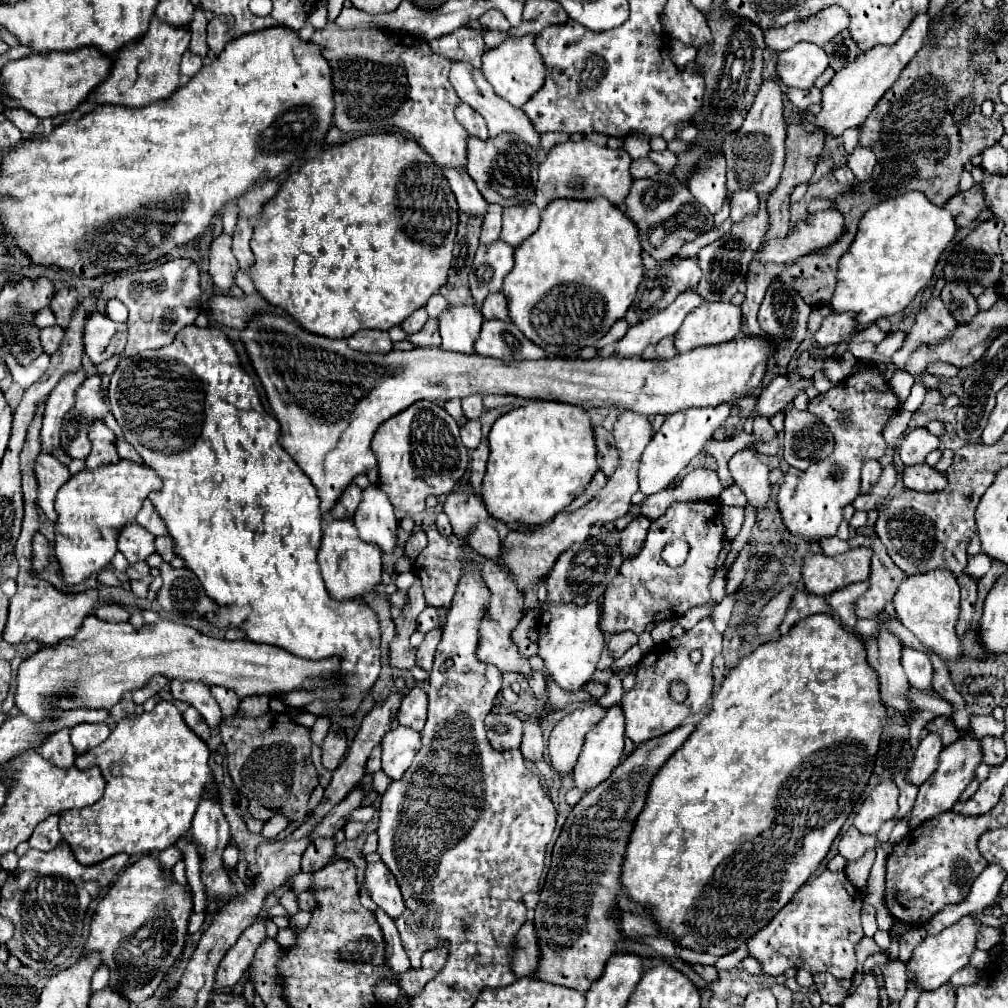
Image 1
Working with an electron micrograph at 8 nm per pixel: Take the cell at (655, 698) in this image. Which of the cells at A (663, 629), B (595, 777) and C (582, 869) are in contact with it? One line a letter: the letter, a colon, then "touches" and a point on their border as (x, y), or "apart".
A: touches (663, 640)
B: touches (624, 719)
C: touches (661, 735)

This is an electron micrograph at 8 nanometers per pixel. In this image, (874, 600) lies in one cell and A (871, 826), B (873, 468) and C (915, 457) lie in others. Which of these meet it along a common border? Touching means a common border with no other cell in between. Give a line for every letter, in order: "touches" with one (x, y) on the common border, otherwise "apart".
A: apart
B: apart
C: apart

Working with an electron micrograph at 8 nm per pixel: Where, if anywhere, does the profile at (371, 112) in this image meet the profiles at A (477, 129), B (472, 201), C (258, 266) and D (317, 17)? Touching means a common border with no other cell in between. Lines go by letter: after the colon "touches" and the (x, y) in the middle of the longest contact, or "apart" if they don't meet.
A: touches (458, 121)
B: touches (452, 167)
C: touches (426, 153)
D: touches (324, 28)

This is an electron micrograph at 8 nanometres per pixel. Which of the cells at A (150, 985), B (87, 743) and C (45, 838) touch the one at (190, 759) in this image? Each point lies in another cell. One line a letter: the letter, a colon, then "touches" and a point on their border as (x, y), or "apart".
A: touches (146, 854)
B: touches (98, 744)
C: touches (58, 827)

